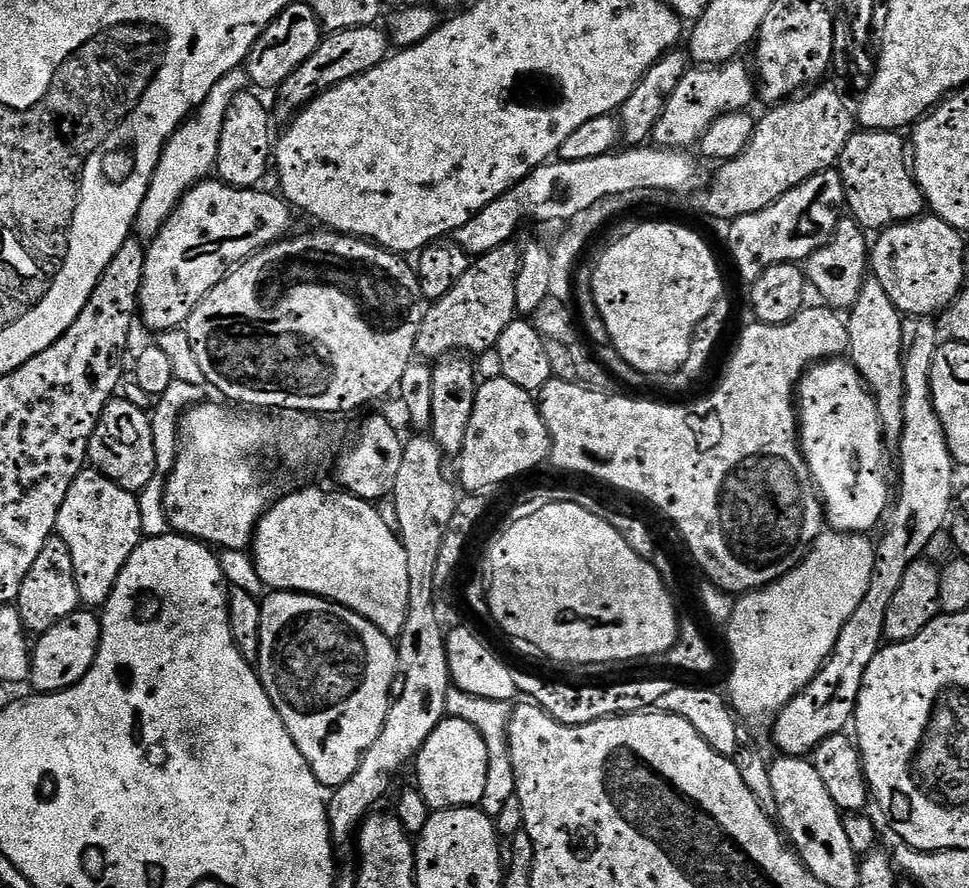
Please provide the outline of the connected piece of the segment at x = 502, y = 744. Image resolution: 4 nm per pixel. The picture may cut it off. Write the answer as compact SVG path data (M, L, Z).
M457 691L448 697L447 713L470 722L482 734L487 742L490 754L490 774L487 775L486 794L480 805L481 811L497 819L507 806L508 802L516 796L516 771L513 768L511 748L509 746L509 724L512 722L513 705L509 701L478 698L466 692Z

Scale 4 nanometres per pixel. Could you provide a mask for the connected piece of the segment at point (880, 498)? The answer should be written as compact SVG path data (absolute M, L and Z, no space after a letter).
M844 358L813 364L800 378L798 416L801 447L826 503L831 531L872 534L889 515L894 500L894 468L892 472L876 397L855 364Z

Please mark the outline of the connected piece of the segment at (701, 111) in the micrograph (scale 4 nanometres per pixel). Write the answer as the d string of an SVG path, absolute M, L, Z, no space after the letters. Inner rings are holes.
M733 62L721 66L704 66L699 70L689 70L676 87L675 94L668 100L668 106L660 121L656 124L654 140L665 150L688 150L699 145L700 139L710 130L716 120L731 112L742 112L751 109L752 103L758 100L758 84L754 72L741 62Z

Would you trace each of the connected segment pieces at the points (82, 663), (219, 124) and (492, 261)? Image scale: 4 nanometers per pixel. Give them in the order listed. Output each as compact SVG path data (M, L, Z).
M77 610L58 626L39 633L37 642L32 648L32 674L30 684L40 694L61 692L67 688L73 688L87 672L92 669L94 658L100 649L100 622L101 617L96 616L92 610Z
M220 95L209 96L199 109L198 115L181 124L164 145L164 153L161 154L158 166L154 170L140 213L136 215L134 228L137 233L142 232L149 238L159 236L164 231L164 225L179 208L180 199L195 184L202 183L216 172L216 160L220 157L220 135L224 130L226 109L230 104L227 95Z
M511 243L503 244L501 248L495 248L493 252L488 252L485 256L479 257L479 259L477 259L475 263L473 263L472 268L466 272L466 278L462 278L462 282L458 282L458 286L454 286L454 290L450 290L450 294L446 294L442 297L441 300L435 301L435 303L433 303L431 307L429 307L427 311L425 311L422 330L420 331L420 333L418 334L418 338L416 339L416 351L421 357L432 358L428 356L440 356L436 358L444 358L447 357L444 355L446 355L447 352L451 350L451 348L469 348L469 350L472 351L473 354L479 354L495 349L497 345L499 345L502 334L506 330L506 326L510 326L512 324L512 321L517 319L518 316L516 310L516 279L519 278L520 274L521 253L519 251L515 252L512 247L513 245Z

